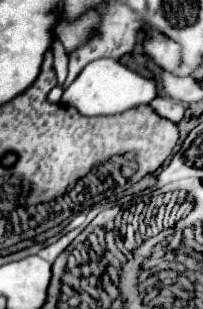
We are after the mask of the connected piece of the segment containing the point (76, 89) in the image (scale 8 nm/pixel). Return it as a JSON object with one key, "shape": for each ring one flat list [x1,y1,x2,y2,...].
{"shape":[[97,59,89,63,79,77,63,91,61,103,75,107,81,115,115,115,137,105,147,105,157,97,157,87,153,79,145,79,121,65,115,59]]}

